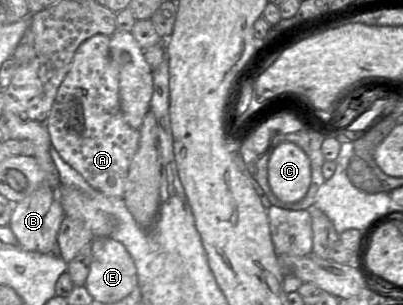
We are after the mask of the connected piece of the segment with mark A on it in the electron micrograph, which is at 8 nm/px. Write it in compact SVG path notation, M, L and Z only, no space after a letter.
M97 34L78 47L71 67L58 89L46 127L51 144L61 158L81 174L93 189L106 196L123 198L129 167L139 147L140 132L126 122L121 110L119 70L109 56L110 38Z

